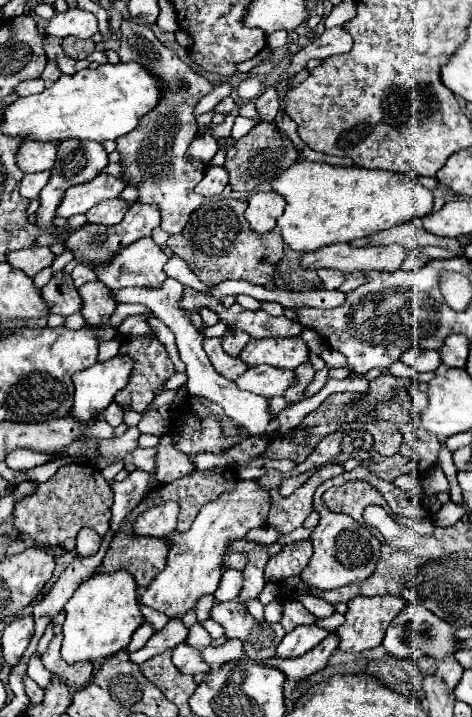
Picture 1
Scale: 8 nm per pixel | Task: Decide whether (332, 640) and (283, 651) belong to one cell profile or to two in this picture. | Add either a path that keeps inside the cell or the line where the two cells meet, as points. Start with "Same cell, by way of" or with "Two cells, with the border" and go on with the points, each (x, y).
Two cells, with the border (276, 657), (281, 659), (297, 658), (315, 648), (332, 632)

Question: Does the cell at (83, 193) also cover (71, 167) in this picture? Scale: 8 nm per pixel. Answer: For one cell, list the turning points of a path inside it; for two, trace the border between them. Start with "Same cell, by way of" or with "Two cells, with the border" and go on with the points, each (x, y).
Two cells, with the border (57, 215), (58, 206), (60, 206), (66, 192), (72, 186), (85, 184), (93, 180), (98, 174), (103, 173)

